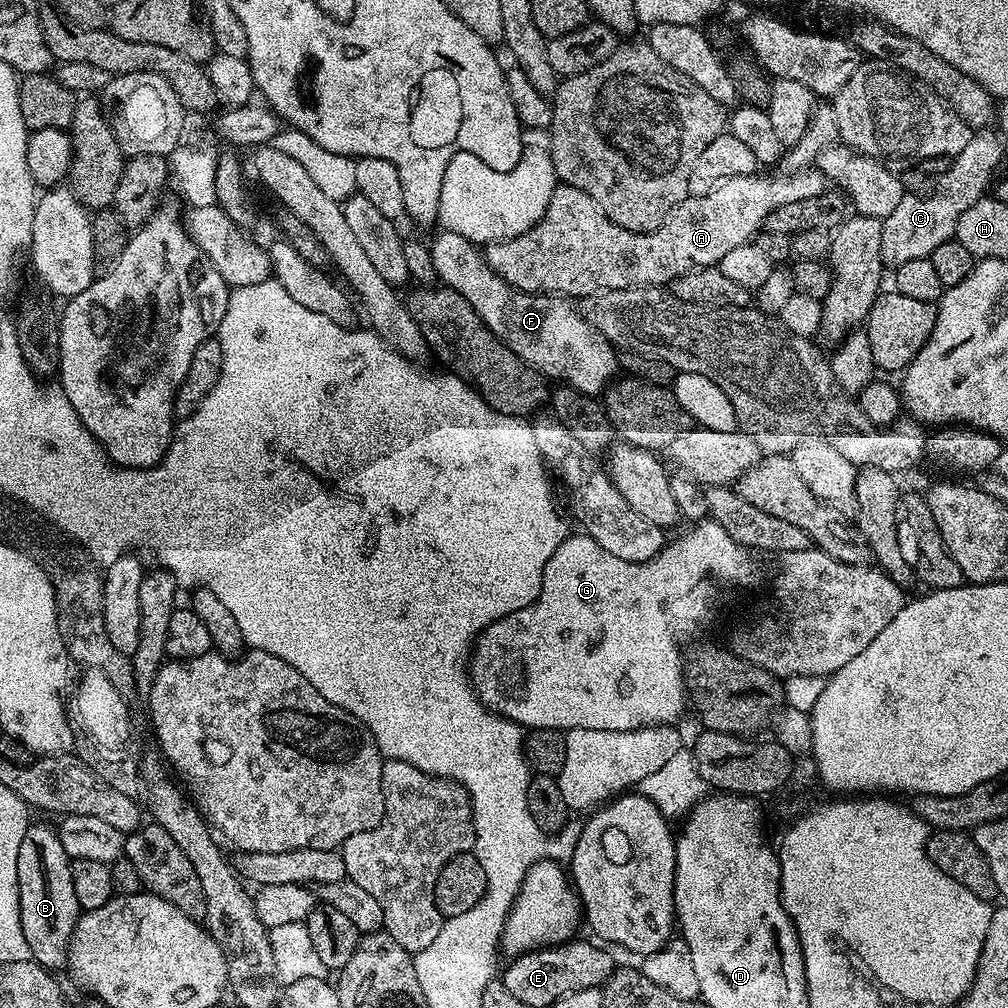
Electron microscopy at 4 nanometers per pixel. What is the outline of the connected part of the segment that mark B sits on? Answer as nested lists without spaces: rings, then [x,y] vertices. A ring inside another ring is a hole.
[[[29,823],[18,854],[20,867],[20,914],[22,932],[30,942],[32,959],[44,969],[63,969],[68,962],[68,943],[82,915],[74,895],[72,860],[62,846],[57,829],[48,824]]]

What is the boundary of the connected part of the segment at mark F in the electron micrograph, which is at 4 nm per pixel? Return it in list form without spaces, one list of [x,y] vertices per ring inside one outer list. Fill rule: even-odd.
[[[437,231],[436,241],[431,241],[432,258],[434,260],[434,270],[436,279],[443,287],[452,288],[482,318],[485,326],[503,340],[504,345],[512,351],[522,362],[526,362],[530,367],[536,369],[541,376],[551,378],[556,382],[563,382],[567,387],[578,390],[587,396],[599,397],[604,389],[608,387],[610,381],[618,372],[618,352],[586,317],[578,311],[571,299],[567,296],[557,296],[555,294],[537,294],[535,292],[519,292],[517,288],[511,288],[503,278],[500,277],[484,261],[484,253],[471,240],[462,238],[462,234],[453,232]]]

